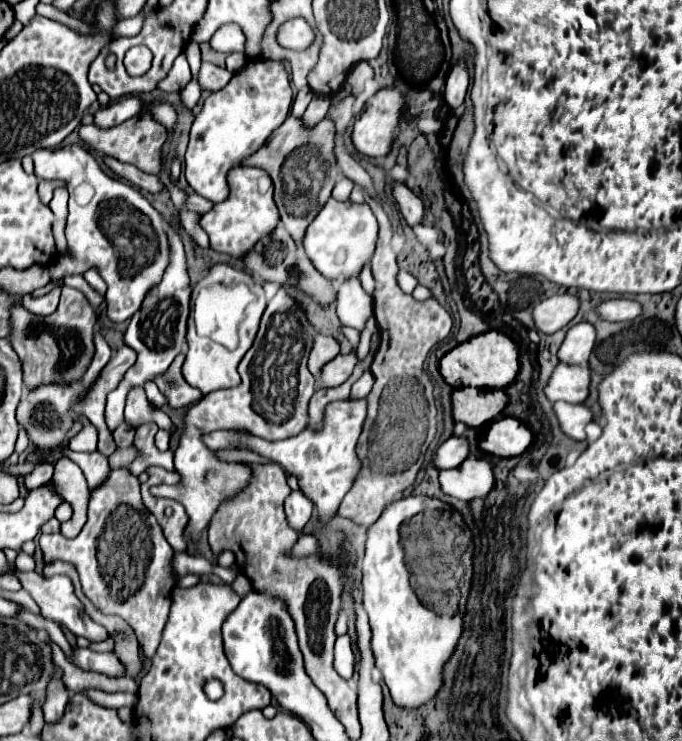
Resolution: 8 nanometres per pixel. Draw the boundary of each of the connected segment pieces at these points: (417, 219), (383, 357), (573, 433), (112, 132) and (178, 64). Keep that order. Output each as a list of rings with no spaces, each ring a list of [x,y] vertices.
[[[394,183],[394,197],[396,197],[396,203],[400,207],[402,217],[406,219],[406,223],[410,227],[422,223],[422,219],[424,219],[424,203],[406,185]]]
[[[366,199],[378,219],[380,225],[380,233],[378,233],[378,243],[376,243],[376,253],[372,257],[372,273],[374,273],[374,281],[376,281],[376,291],[374,291],[374,315],[380,327],[380,349],[374,355],[372,361],[372,373],[376,377],[376,383],[388,383],[392,377],[416,377],[424,389],[432,389],[430,377],[424,371],[424,361],[430,353],[430,349],[444,341],[450,331],[452,331],[452,317],[446,313],[446,309],[432,297],[428,301],[416,301],[412,295],[406,295],[396,277],[398,277],[398,263],[396,263],[396,255],[390,247],[390,239],[392,239],[392,223],[388,213],[384,211],[384,207],[374,201],[374,199]]]
[[[558,401],[558,403],[554,403],[554,411],[556,411],[556,415],[558,415],[558,421],[560,421],[560,425],[562,425],[562,431],[564,431],[568,437],[572,437],[572,439],[576,439],[576,441],[586,439],[584,427],[594,421],[594,413],[592,413],[590,407]]]
[[[146,107],[142,109],[142,117],[132,117],[132,119],[128,119],[128,121],[116,125],[116,127],[110,127],[110,129],[96,127],[94,123],[92,125],[82,125],[80,127],[80,137],[90,147],[94,147],[96,151],[100,151],[108,157],[114,157],[122,163],[138,165],[146,173],[160,173],[160,147],[166,141],[166,127],[160,125],[158,121],[154,121],[148,115]]]
[[[182,51],[182,53],[176,57],[176,61],[174,61],[170,73],[166,75],[166,79],[162,79],[162,81],[158,83],[158,87],[160,87],[162,91],[166,91],[166,93],[172,93],[172,91],[184,89],[188,81],[190,81],[190,65],[188,65],[188,61],[186,61],[186,53]]]

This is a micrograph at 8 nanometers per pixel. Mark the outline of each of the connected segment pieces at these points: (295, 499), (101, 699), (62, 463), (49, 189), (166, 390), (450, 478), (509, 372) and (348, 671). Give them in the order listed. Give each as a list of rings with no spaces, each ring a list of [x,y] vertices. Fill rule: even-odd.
[[[292,491],[292,495],[286,499],[284,507],[286,507],[286,517],[288,517],[290,527],[294,527],[296,531],[302,531],[310,519],[312,501],[308,497],[304,497],[302,491]]]
[[[96,689],[88,690],[88,697],[104,707],[114,707],[114,709],[120,709],[120,707],[134,709],[137,700],[136,695],[128,692],[107,693]]]
[[[62,457],[54,467],[52,481],[56,485],[56,489],[54,489],[56,495],[60,495],[73,508],[72,519],[60,525],[60,533],[64,537],[76,537],[82,531],[82,527],[86,523],[86,513],[88,513],[86,505],[88,505],[90,489],[86,485],[86,479],[76,463]]]
[[[40,181],[38,185],[38,195],[44,205],[48,205],[53,197],[54,190],[59,187],[64,187],[62,181]]]
[[[180,353],[176,357],[176,361],[173,361],[170,365],[170,371],[168,371],[170,383],[164,381],[162,377],[156,379],[156,385],[166,395],[170,407],[186,407],[186,405],[192,405],[192,403],[202,399],[202,393],[196,391],[192,385],[188,385],[182,377],[182,363],[184,363],[184,360],[185,353]]]
[[[468,457],[460,467],[440,471],[440,487],[446,495],[472,501],[494,489],[494,471],[486,459]]]
[[[486,331],[480,333],[460,345],[456,345],[452,351],[448,351],[442,359],[440,359],[440,373],[446,379],[448,385],[452,385],[454,389],[460,387],[496,387],[496,389],[504,389],[508,387],[520,373],[520,353],[518,353],[518,345],[504,333],[500,331]]]
[[[340,635],[336,639],[336,647],[334,647],[334,667],[340,673],[340,677],[344,679],[352,679],[354,675],[354,665],[356,665],[356,657],[352,651],[352,643],[350,643],[350,635]]]

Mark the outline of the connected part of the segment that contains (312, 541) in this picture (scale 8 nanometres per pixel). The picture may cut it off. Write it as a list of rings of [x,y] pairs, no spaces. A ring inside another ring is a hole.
[[[301,534],[290,553],[296,557],[304,557],[307,554],[316,553],[317,548],[318,543],[313,535]]]

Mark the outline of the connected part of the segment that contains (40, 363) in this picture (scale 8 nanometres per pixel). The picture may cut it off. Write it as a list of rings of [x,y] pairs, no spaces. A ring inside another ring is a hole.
[[[62,287],[62,297],[58,309],[48,317],[30,315],[26,309],[16,307],[12,311],[14,333],[10,337],[12,347],[20,355],[24,365],[24,383],[34,389],[44,383],[68,381],[78,387],[78,379],[88,369],[94,355],[94,325],[96,313],[88,299],[72,287]]]

